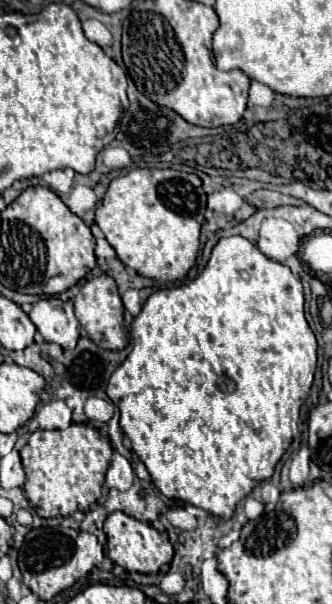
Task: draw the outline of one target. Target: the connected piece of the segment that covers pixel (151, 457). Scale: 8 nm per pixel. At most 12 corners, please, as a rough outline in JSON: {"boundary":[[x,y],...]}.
{"boundary":[[242,235],[154,291],[106,395],[154,487],[268,481],[316,371]]}

